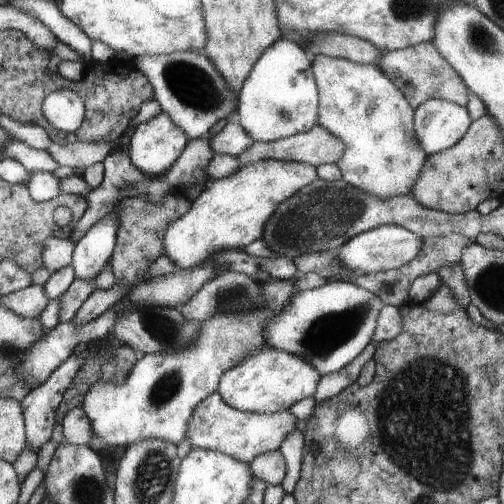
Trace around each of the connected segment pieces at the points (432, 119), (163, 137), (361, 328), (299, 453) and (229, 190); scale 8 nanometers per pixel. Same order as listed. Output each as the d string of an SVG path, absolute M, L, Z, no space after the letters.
M429 99L415 109L416 137L428 155L459 143L473 122L467 106L459 106L451 101Z
M162 112L156 119L140 124L129 140L127 150L131 164L144 177L164 177L183 155L189 142L187 134Z
M326 282L322 287L300 291L265 329L267 344L300 356L321 376L347 366L371 342L376 320L384 304L373 293L354 284Z
M293 429L291 434L283 440L279 447L285 459L286 473L282 480L281 488L285 493L294 493L296 484L301 476L302 458L304 455L305 439L303 432Z
M260 160L248 167L238 169L228 177L217 179L207 184L201 194L191 202L191 208L180 218L175 219L163 237L163 248L166 256L178 268L184 271L202 267L207 261L214 259L225 251L238 251L247 248L251 243L263 236L267 221L275 213L276 208L296 192L303 190L308 184L318 179L318 168L300 162Z

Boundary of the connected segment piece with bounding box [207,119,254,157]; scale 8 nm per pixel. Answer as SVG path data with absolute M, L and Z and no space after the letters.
M235 119L228 120L228 124L220 130L214 138L208 135L209 146L215 153L228 154L236 157L253 144L252 138L243 130Z

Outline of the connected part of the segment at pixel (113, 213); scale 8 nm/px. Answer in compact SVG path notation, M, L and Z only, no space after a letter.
M124 200L114 201L106 214L75 243L71 266L78 279L95 278L113 256L121 218L119 204L122 202Z

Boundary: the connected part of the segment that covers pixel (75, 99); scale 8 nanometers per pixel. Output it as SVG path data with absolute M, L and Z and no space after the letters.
M63 89L44 98L42 111L57 130L75 132L84 121L85 103L77 93Z

